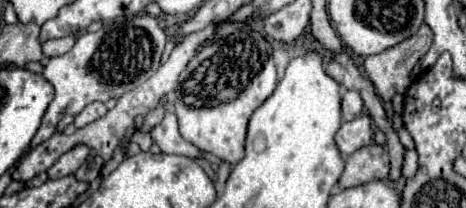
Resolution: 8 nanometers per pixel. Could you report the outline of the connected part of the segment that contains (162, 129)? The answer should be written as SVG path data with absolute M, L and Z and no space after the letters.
M166 113L162 123L156 125L150 135L152 135L154 143L162 149L162 153L184 155L184 157L190 157L190 159L202 157L202 151L198 147L194 147L192 143L184 141L182 135L178 133L178 121L176 121L174 113Z

